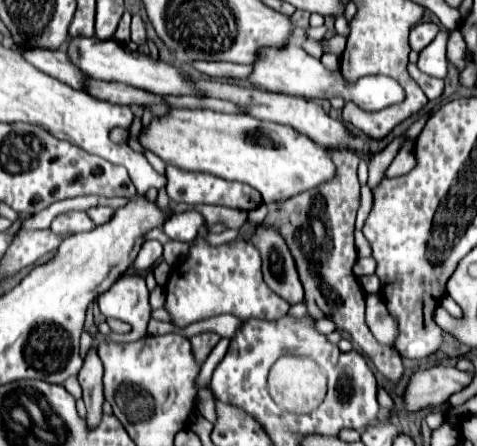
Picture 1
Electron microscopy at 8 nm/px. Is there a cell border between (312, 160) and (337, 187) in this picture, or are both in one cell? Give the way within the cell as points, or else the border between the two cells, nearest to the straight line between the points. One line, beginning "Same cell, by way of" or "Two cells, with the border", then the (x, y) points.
Two cells, with the border (292, 197), (333, 179), (336, 167), (333, 161), (331, 161), (327, 150)

